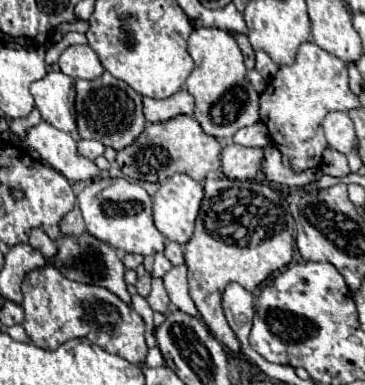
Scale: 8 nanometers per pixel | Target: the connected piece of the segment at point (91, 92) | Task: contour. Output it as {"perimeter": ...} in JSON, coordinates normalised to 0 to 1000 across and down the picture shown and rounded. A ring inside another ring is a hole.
{"perimeter":[[[288,184],[277,200],[255,210],[211,210],[205,231],[211,231],[211,262],[205,262],[211,340],[222,361],[266,361],[288,382],[332,392],[348,377],[359,377],[397,335],[386,247],[364,236],[342,210],[326,210]]]}

